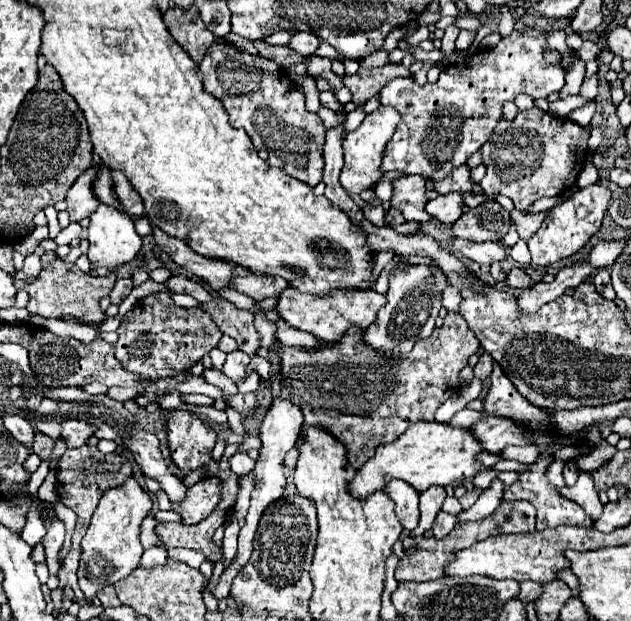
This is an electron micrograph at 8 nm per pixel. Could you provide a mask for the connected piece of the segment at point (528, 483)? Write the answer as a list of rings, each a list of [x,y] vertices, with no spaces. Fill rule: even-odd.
[[[543,451],[543,455],[531,465],[531,471],[529,473],[521,473],[519,477],[519,483],[507,487],[505,491],[511,491],[515,499],[525,499],[525,501],[531,501],[537,509],[537,531],[545,531],[545,529],[551,529],[551,527],[561,527],[561,525],[575,525],[575,527],[591,527],[593,521],[591,517],[573,501],[569,499],[563,499],[557,489],[547,481],[545,477],[545,469],[551,461],[547,461],[547,457],[553,455],[553,451]]]

